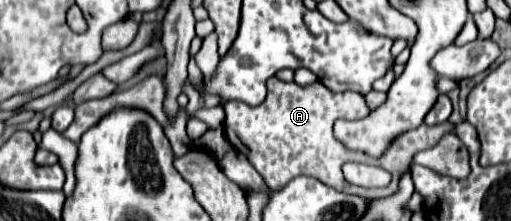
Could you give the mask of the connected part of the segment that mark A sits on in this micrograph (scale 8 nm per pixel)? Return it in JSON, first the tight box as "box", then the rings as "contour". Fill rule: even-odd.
{"box":[223,76,453,198],"contour":[[[277,76],[269,80],[267,98],[259,106],[247,106],[245,102],[233,100],[233,102],[225,102],[223,108],[227,114],[225,132],[231,146],[249,158],[255,170],[263,174],[265,184],[271,184],[271,190],[279,190],[295,176],[305,174],[341,192],[367,196],[367,198],[385,198],[399,190],[399,178],[411,166],[411,158],[415,152],[435,146],[443,134],[453,132],[451,122],[443,122],[437,126],[421,124],[419,128],[413,128],[411,132],[403,132],[403,136],[397,136],[395,140],[391,140],[391,144],[387,146],[387,152],[381,158],[371,158],[361,152],[351,152],[349,148],[343,148],[339,140],[335,140],[333,122],[337,118],[359,120],[363,116],[369,116],[371,108],[367,108],[365,96],[359,92],[335,94],[329,88],[325,88],[321,82],[315,82],[311,86],[299,86],[295,82],[283,82]],[[347,160],[381,164],[385,170],[393,174],[393,180],[387,188],[367,190],[367,188],[353,186],[343,178],[343,172],[341,172],[341,166]]]}

